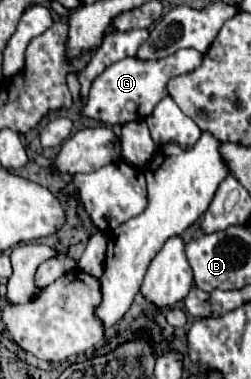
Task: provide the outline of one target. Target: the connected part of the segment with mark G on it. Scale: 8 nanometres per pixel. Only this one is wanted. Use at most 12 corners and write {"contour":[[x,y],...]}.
{"contour":[[196,49],[158,61],[122,59],[96,77],[84,115],[146,119],[172,77],[202,63]]}

